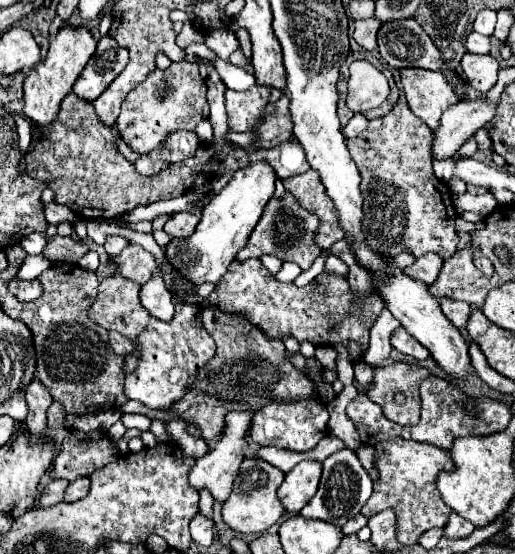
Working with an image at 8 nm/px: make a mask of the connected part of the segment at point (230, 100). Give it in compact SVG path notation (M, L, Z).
M255 84L251 90L225 92L225 106L229 116L229 126L233 132L251 132L261 116L263 108L269 104L269 88Z

